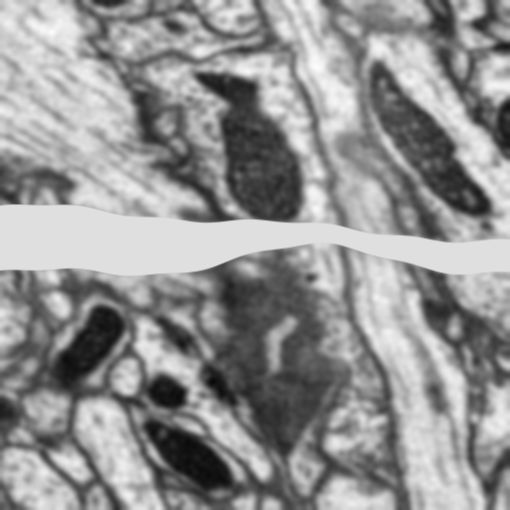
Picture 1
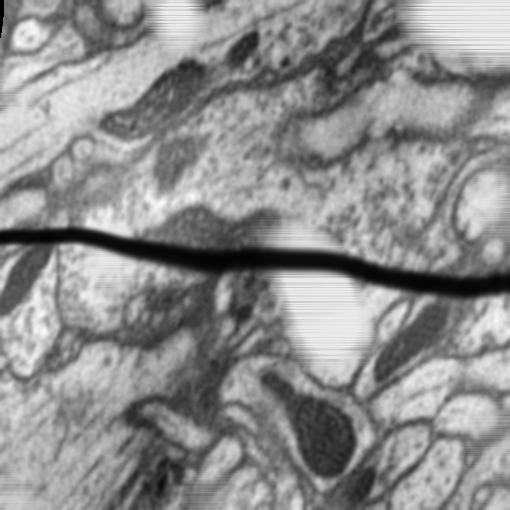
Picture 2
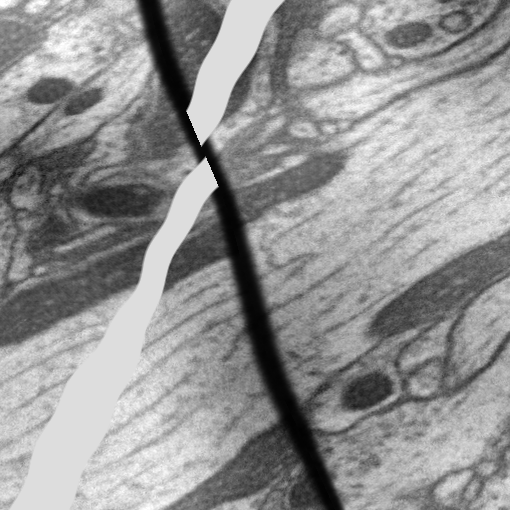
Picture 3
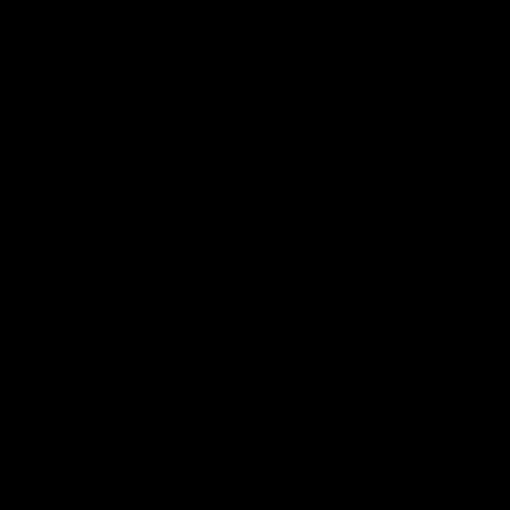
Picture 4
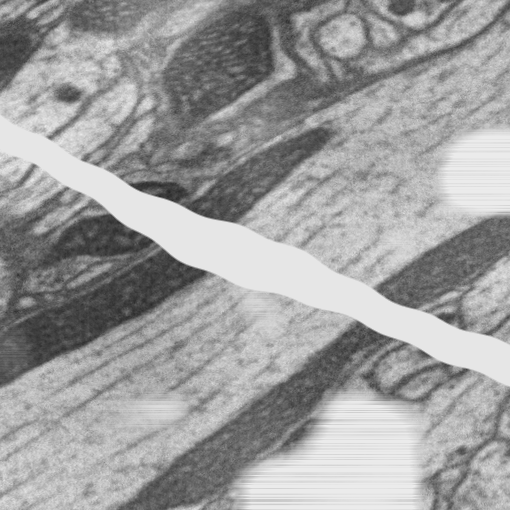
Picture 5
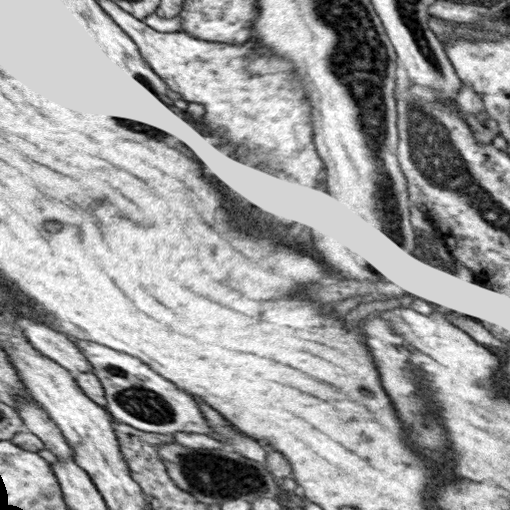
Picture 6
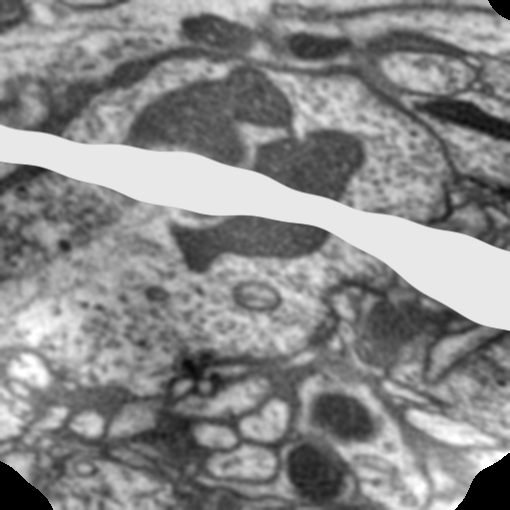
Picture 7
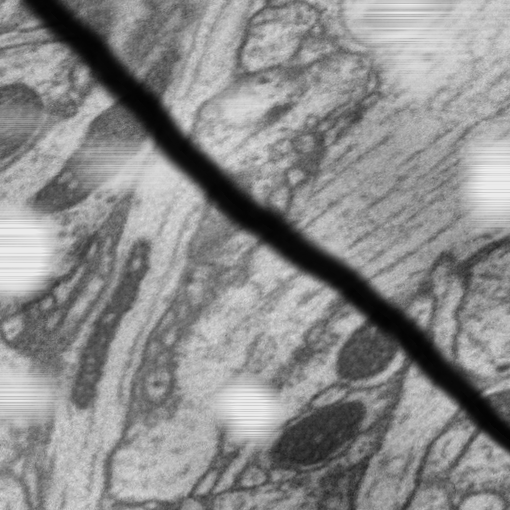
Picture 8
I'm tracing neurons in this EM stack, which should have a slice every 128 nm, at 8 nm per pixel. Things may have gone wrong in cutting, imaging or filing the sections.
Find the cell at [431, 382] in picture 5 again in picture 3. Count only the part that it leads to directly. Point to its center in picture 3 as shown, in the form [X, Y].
[427, 383]

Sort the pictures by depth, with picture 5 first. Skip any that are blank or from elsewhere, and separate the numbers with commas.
5, 3, 6, 8, 1, 2, 7

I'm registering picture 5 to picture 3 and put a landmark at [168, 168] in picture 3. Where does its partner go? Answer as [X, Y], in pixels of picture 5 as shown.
[169, 167]

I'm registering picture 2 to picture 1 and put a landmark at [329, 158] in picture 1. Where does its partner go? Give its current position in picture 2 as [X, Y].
[183, 184]

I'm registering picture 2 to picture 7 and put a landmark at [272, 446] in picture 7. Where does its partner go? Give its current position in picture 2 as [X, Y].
[343, 381]

